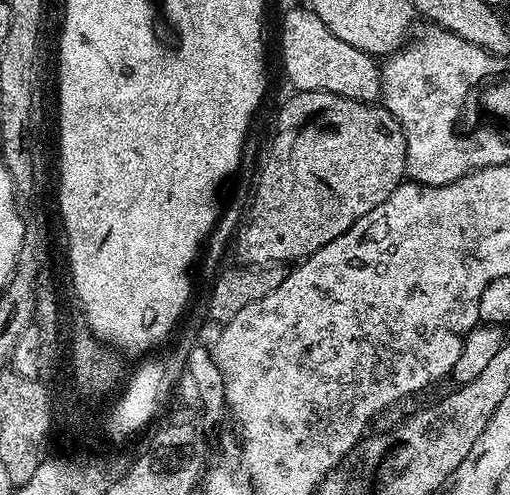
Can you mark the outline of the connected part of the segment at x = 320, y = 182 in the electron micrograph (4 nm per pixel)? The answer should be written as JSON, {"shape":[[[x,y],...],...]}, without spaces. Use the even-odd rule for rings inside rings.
{"shape":[[[295,91],[279,107],[275,115],[275,132],[271,135],[271,144],[267,147],[267,156],[263,159],[263,168],[259,171],[259,180],[253,183],[253,194],[249,199],[249,206],[245,211],[245,218],[239,223],[233,236],[233,251],[240,264],[266,267],[268,265],[291,265],[296,261],[307,259],[315,251],[319,251],[329,241],[341,237],[356,223],[369,209],[377,209],[393,189],[397,189],[404,182],[407,175],[407,142],[403,136],[401,125],[388,112],[386,107],[376,105],[374,102],[362,103],[349,97],[341,97],[337,93],[325,93],[324,91]]]}

